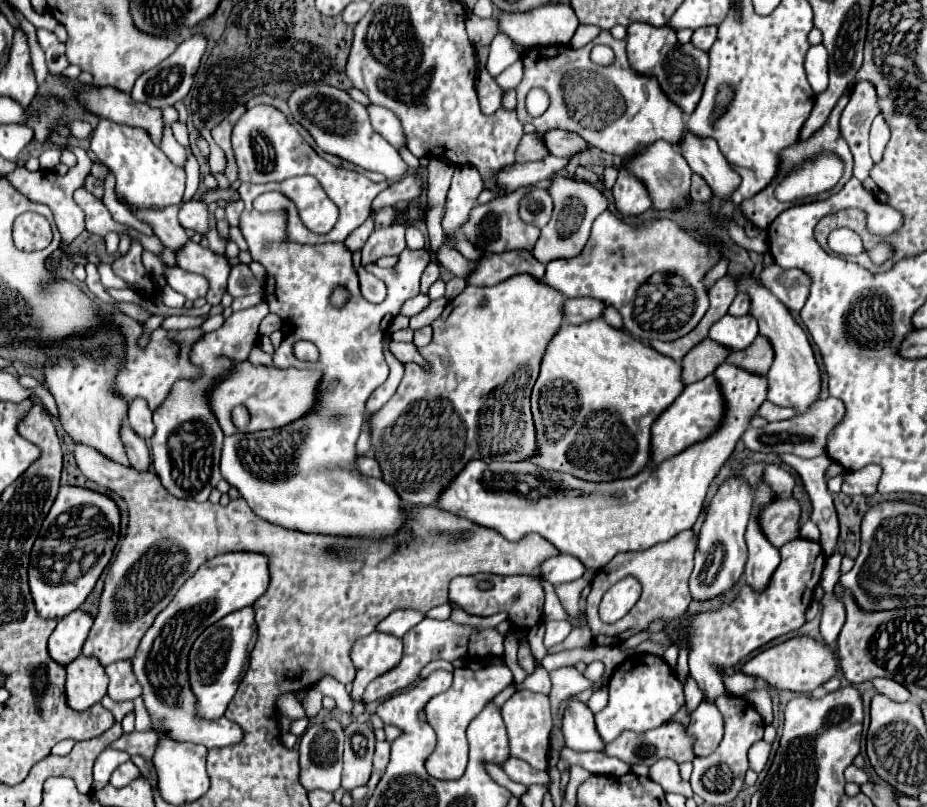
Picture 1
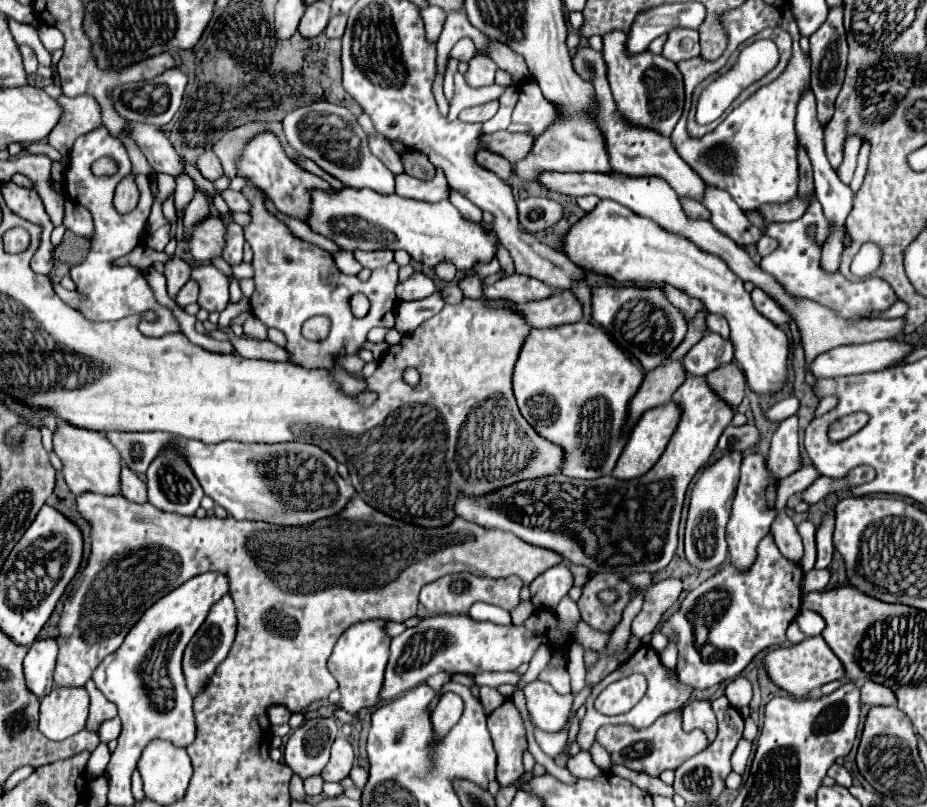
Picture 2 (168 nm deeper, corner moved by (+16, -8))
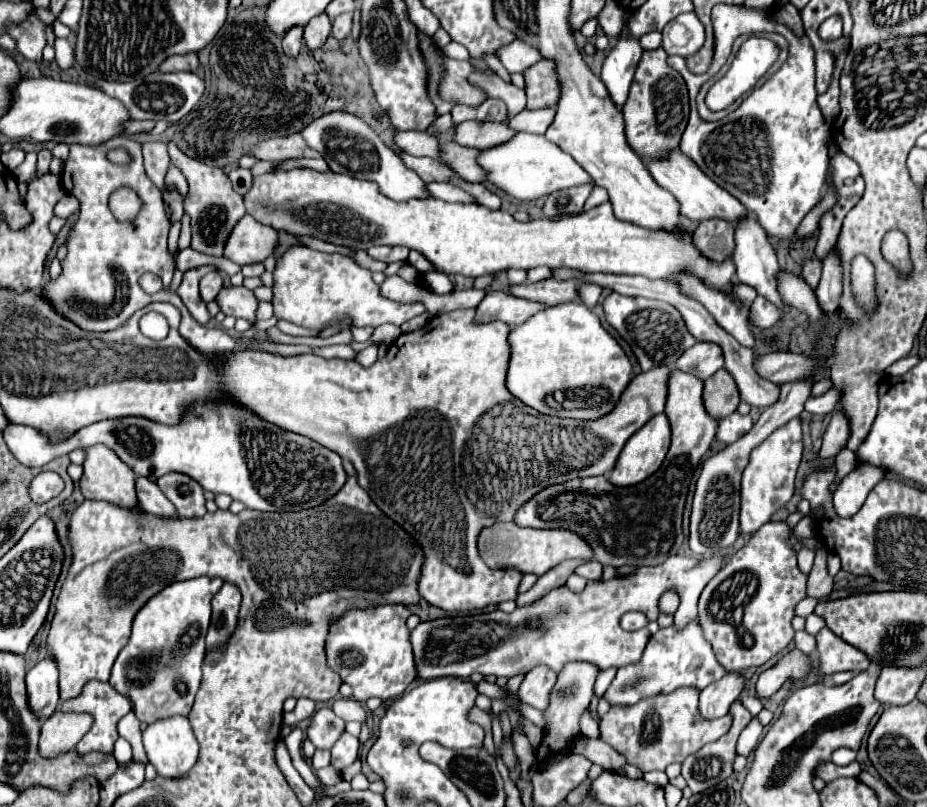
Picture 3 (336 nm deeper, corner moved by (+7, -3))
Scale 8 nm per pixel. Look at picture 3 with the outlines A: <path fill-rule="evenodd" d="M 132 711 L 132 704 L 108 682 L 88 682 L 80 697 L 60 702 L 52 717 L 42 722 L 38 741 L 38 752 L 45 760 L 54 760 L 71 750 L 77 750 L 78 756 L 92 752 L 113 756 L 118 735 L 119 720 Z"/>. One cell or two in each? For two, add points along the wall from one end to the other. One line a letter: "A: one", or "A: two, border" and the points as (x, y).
A: two, border (58, 710), (75, 713), (85, 712), (92, 719), (85, 734), (74, 746), (75, 749)

